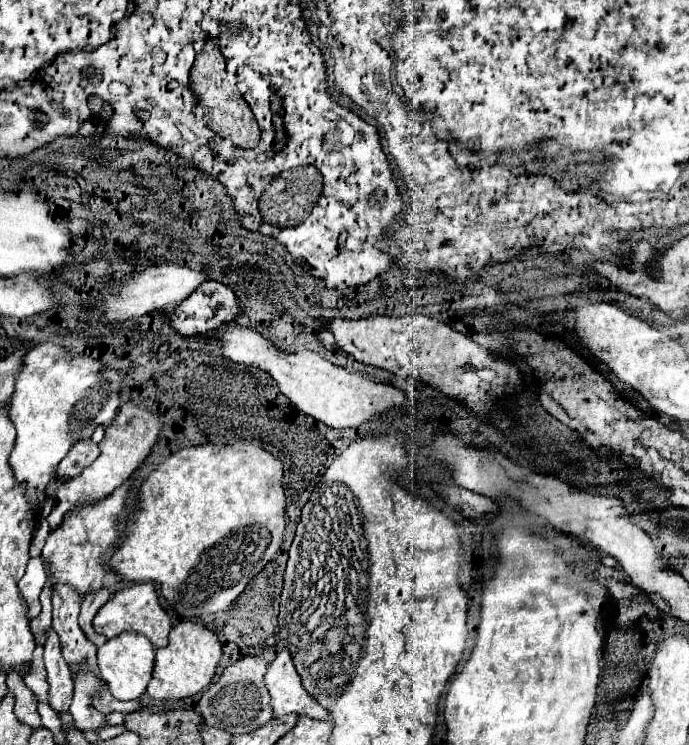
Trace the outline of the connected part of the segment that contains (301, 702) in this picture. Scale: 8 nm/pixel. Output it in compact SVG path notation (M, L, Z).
M281 650L277 658L269 664L265 674L265 686L271 696L271 708L275 718L285 714L297 714L325 722L331 720L327 710L319 706L301 686L301 678L293 666L289 650Z

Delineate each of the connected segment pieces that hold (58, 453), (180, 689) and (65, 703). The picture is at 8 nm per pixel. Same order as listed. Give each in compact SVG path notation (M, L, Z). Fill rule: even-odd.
M47 342L23 358L23 368L15 376L15 392L9 404L9 420L17 436L9 464L17 484L25 484L27 498L39 506L45 488L55 480L59 462L79 440L89 440L97 426L107 426L119 408L121 376L117 370L103 370L101 362L85 356L71 356L59 342Z
M179 622L169 634L169 644L157 650L153 680L147 686L147 694L153 700L183 700L201 692L215 676L217 662L221 660L219 638L197 622Z
M53 630L47 632L45 642L45 668L47 668L47 682L49 682L49 704L55 712L69 712L73 700L73 676L69 666L61 656L59 638Z

